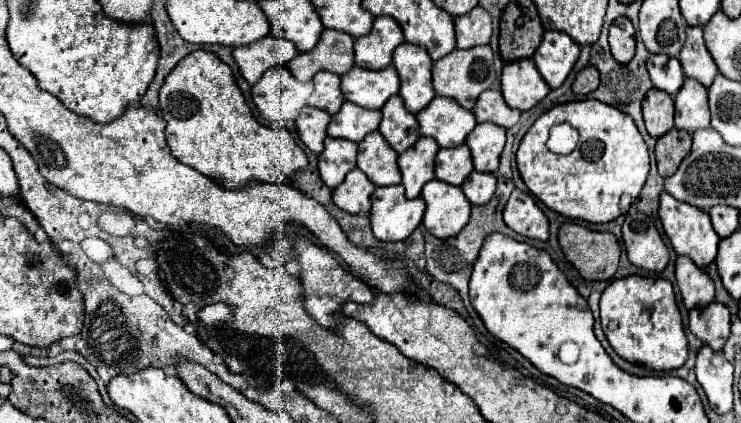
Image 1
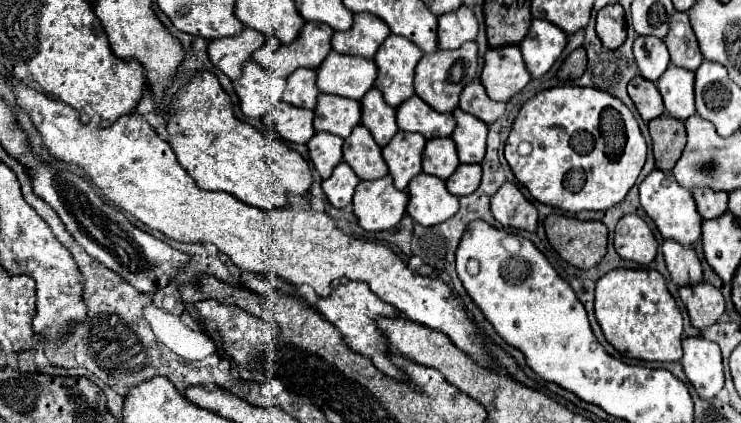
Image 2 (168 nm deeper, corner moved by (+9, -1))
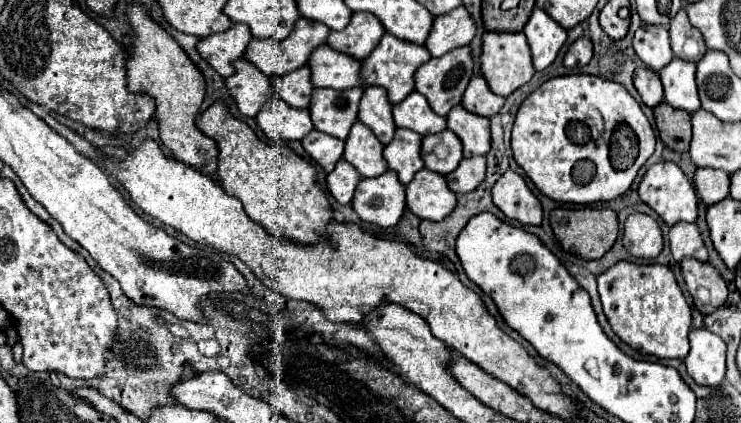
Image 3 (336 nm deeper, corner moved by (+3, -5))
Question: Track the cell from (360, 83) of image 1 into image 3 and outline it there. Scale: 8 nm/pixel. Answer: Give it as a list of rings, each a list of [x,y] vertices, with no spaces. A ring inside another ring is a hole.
[[[322,45],[312,53],[308,67],[312,71],[314,87],[330,87],[338,91],[352,87],[368,87],[360,75],[362,63],[358,59],[352,59],[350,55],[334,51],[328,45]]]

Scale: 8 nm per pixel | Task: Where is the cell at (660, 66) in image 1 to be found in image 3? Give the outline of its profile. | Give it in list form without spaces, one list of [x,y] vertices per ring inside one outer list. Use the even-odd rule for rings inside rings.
[[[640,27],[634,35],[634,51],[656,73],[674,59],[666,27]]]

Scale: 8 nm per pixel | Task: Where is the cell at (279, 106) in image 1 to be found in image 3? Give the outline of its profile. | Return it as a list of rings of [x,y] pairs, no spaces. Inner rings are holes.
[[[238,59],[232,65],[236,73],[226,79],[226,87],[236,99],[240,113],[246,117],[256,117],[260,107],[276,95],[272,79],[246,59]]]

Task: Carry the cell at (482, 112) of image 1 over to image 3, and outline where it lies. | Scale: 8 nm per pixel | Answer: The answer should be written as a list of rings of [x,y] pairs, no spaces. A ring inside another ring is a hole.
[[[474,75],[470,79],[470,85],[462,97],[462,107],[466,111],[482,117],[492,117],[502,109],[502,105],[504,105],[504,99],[494,95],[480,75]]]

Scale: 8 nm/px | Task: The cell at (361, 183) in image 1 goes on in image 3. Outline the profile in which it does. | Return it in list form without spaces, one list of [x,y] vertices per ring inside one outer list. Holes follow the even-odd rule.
[[[340,159],[336,163],[336,169],[326,177],[326,183],[328,183],[328,189],[330,189],[332,197],[340,205],[348,205],[354,197],[356,185],[360,183],[360,175],[354,171],[354,167],[348,161]]]

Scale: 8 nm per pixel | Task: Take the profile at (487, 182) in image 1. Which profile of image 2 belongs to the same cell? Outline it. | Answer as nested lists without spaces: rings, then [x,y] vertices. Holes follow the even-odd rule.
[[[478,163],[458,165],[458,169],[446,181],[446,187],[452,195],[462,197],[462,195],[474,193],[480,185],[480,179],[482,179],[482,167]]]

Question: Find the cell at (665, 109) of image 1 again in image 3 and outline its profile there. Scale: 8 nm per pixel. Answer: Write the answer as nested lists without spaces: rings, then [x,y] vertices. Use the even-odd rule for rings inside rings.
[[[638,67],[634,73],[634,87],[642,97],[642,103],[650,109],[658,107],[658,103],[664,101],[662,97],[662,83],[658,79],[658,73],[650,71],[648,67]]]

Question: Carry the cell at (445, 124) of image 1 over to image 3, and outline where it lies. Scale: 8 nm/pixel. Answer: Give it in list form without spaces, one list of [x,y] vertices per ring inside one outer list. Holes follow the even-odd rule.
[[[418,91],[408,95],[402,103],[394,105],[394,123],[396,127],[412,129],[420,135],[434,135],[446,129],[446,119],[436,115]]]

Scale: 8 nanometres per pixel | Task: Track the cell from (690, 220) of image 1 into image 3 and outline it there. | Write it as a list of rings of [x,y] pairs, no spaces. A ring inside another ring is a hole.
[[[660,161],[656,165],[652,165],[644,179],[640,181],[640,187],[638,187],[638,193],[640,193],[640,199],[650,207],[654,209],[662,221],[668,225],[668,227],[674,227],[676,223],[696,223],[698,219],[698,197],[696,197],[696,191],[692,187],[692,183],[688,181],[688,177],[682,173],[682,169],[670,161]]]

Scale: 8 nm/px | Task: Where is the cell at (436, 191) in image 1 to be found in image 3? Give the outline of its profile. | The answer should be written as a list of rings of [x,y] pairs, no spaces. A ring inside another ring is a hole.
[[[424,169],[406,185],[406,207],[420,219],[440,221],[456,207],[456,193],[448,191],[442,175]]]

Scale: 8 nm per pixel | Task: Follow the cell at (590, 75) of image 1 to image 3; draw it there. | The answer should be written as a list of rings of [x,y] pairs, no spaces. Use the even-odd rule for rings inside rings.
[[[582,37],[578,41],[574,41],[564,57],[564,67],[566,69],[580,69],[584,65],[588,65],[592,59],[592,41],[588,37]]]

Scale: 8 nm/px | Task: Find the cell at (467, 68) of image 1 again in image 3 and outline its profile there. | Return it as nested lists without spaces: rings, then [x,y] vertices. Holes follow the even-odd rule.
[[[458,47],[454,51],[448,51],[446,55],[442,57],[436,57],[436,59],[430,59],[428,63],[424,63],[416,73],[414,73],[414,81],[416,81],[416,91],[422,93],[430,107],[440,115],[440,117],[446,117],[448,111],[456,105],[460,105],[462,101],[462,95],[466,91],[466,85],[468,81],[472,79],[472,69],[474,69],[474,61],[472,61],[472,53],[470,53],[470,47]]]

